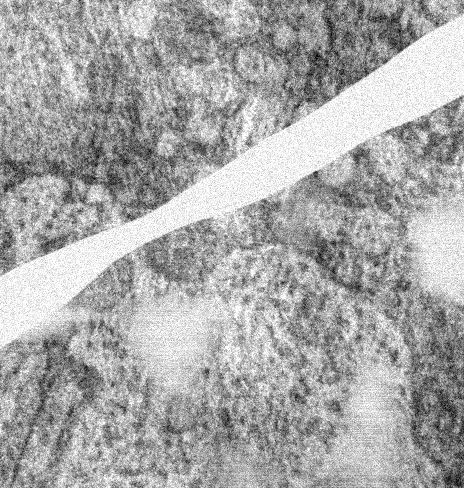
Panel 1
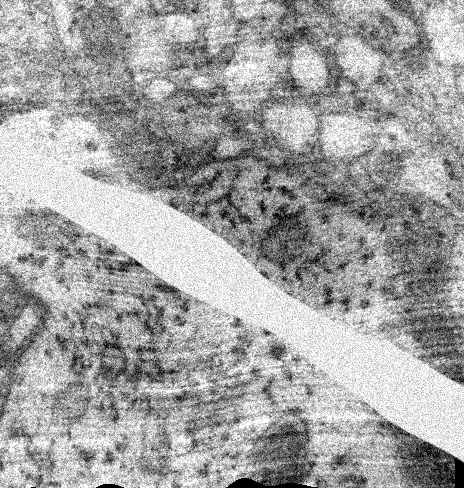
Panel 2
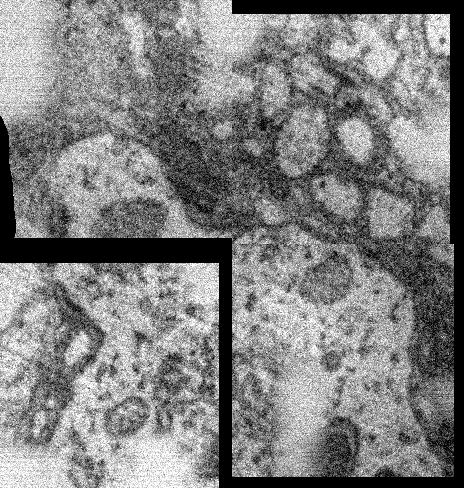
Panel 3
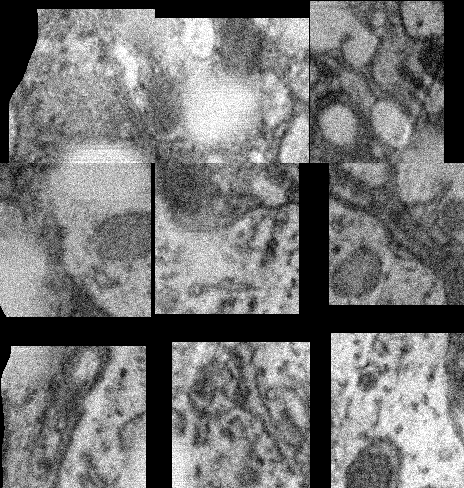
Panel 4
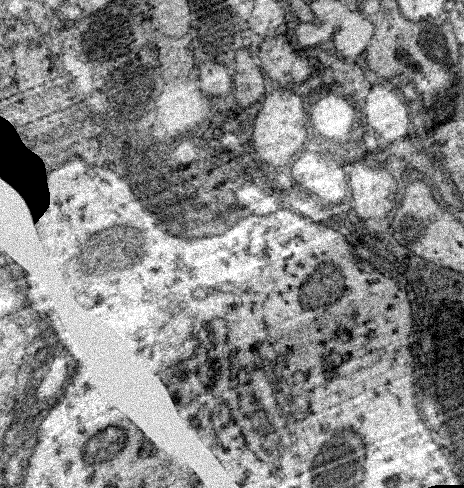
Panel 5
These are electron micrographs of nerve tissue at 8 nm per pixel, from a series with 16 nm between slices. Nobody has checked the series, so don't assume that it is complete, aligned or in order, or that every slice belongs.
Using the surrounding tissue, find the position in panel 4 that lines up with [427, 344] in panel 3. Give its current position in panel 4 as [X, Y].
[462, 359]

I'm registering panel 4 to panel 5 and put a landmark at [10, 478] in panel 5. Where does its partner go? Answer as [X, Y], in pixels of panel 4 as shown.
[50, 453]

